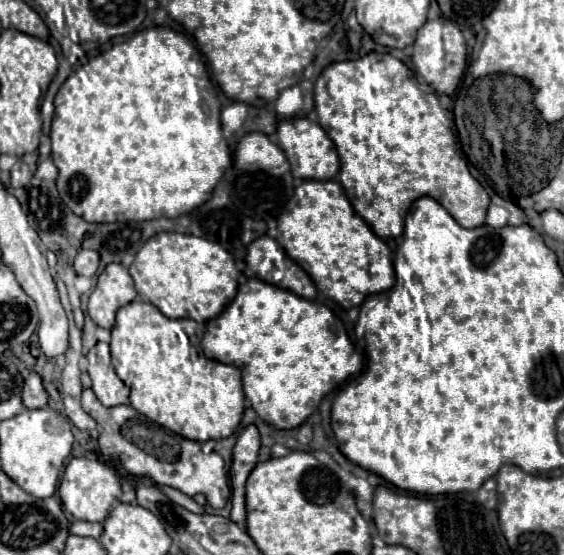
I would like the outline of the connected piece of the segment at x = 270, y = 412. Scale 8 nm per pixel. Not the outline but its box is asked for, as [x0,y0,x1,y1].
[201,278,364,430]

